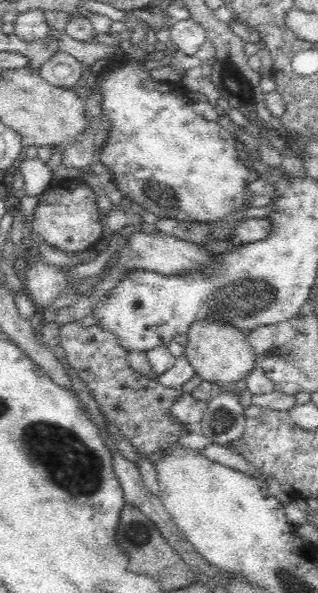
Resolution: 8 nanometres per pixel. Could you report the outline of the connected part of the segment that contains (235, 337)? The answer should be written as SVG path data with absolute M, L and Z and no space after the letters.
M201 318L191 323L187 332L187 343L184 345L186 360L195 369L203 381L216 382L220 386L235 383L242 386L255 365L254 348L235 325L224 324L217 320Z

